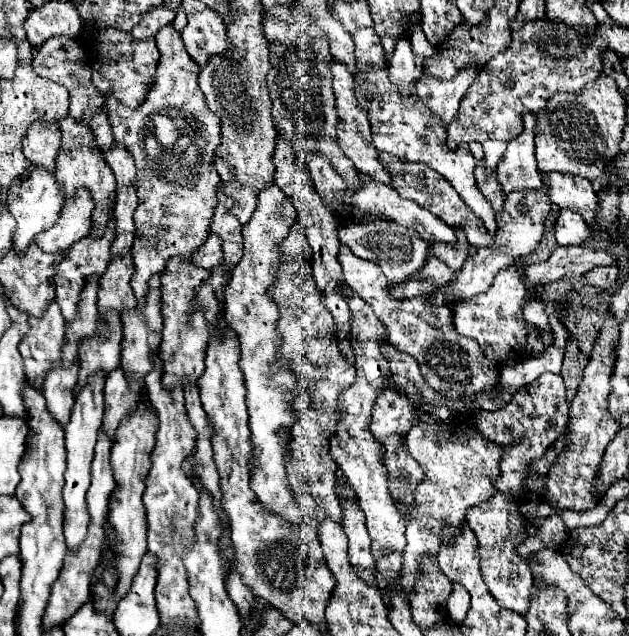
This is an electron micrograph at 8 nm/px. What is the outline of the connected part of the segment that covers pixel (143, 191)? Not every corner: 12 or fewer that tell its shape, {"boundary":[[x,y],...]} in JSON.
{"boundary":[[173,23],[145,101],[105,97],[137,167],[131,287],[207,239],[219,119]]}

